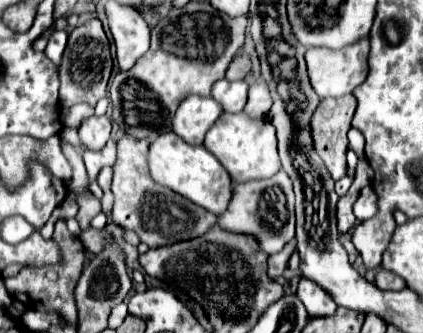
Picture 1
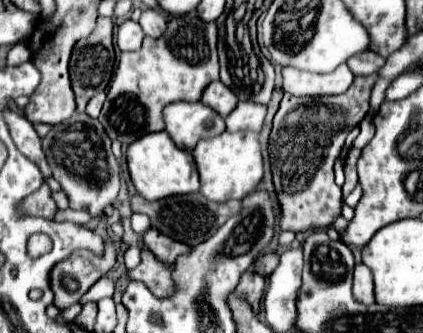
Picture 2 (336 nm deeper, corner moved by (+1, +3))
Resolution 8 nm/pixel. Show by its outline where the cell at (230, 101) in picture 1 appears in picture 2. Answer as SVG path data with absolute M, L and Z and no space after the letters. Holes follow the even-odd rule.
M215 81L215 83L211 83L211 85L205 89L205 93L201 95L201 103L209 105L211 109L217 109L217 113L221 113L221 117L227 117L227 115L235 109L237 97L235 97L235 93L233 93L229 87L225 87L221 81Z

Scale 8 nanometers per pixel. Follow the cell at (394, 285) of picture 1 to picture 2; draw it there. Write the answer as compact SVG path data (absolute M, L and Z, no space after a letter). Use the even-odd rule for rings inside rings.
M357 263L355 265L355 273L353 273L353 295L363 305L375 303L375 297L373 297L373 275L371 275L371 271L363 263Z

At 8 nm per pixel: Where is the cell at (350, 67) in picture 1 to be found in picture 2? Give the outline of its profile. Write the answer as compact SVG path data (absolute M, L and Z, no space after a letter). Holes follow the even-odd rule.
M345 63L327 75L299 71L293 67L283 69L283 91L295 97L339 95L339 93L345 93L351 83L353 83L353 73Z

